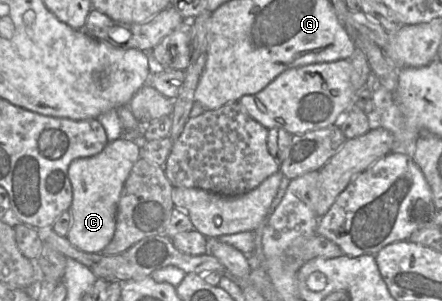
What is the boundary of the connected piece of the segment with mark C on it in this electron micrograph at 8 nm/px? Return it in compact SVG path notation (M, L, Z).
M121 137L108 143L99 154L74 160L68 169L73 200L70 207L72 224L66 236L77 249L100 254L112 241L116 229L116 214L124 184L140 159L140 147Z

